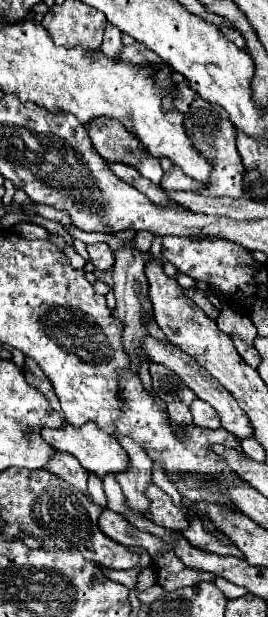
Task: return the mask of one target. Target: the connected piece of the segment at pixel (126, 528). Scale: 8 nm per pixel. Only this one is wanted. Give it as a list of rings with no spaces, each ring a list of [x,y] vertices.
[[[104,510],[100,520],[98,520],[98,526],[100,530],[112,538],[114,542],[120,542],[128,548],[134,548],[134,546],[140,546],[144,548],[152,558],[156,558],[158,554],[164,552],[164,542],[148,532],[142,532],[138,530],[136,526],[132,526],[122,514],[118,512],[112,512],[112,510]]]

